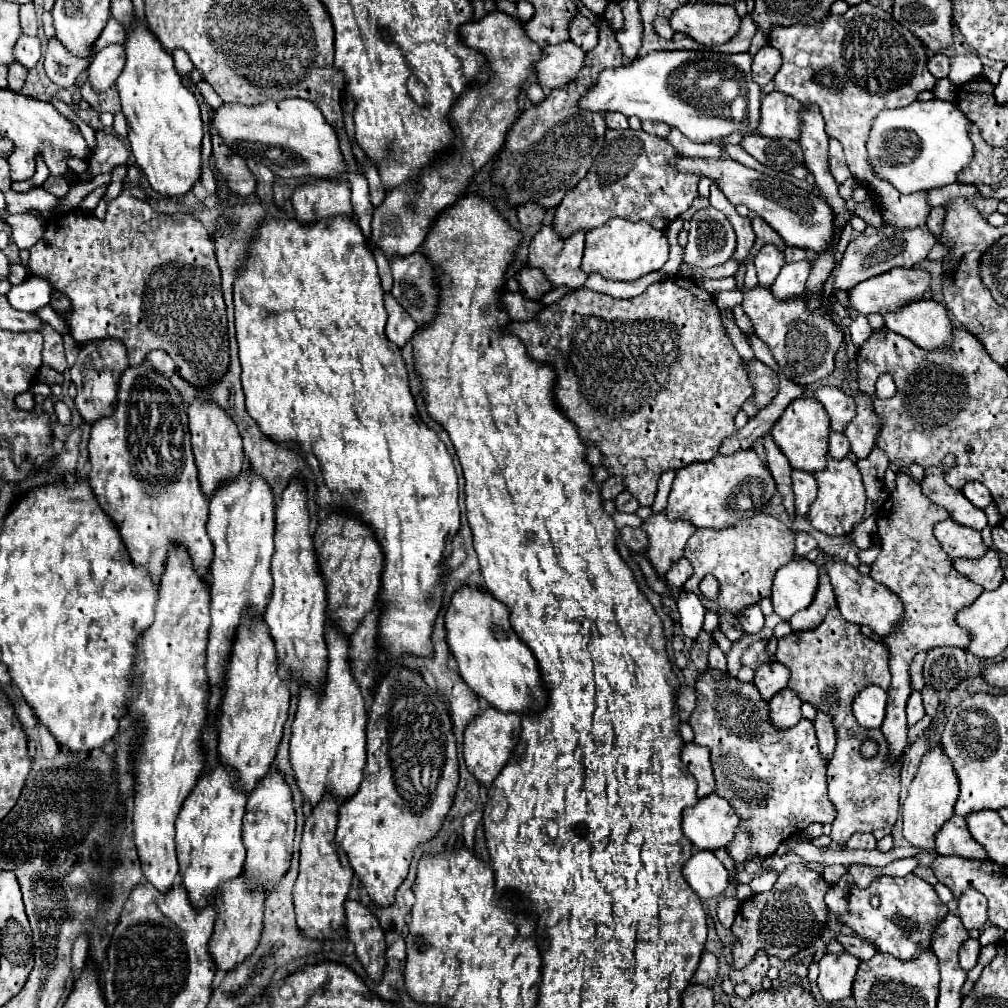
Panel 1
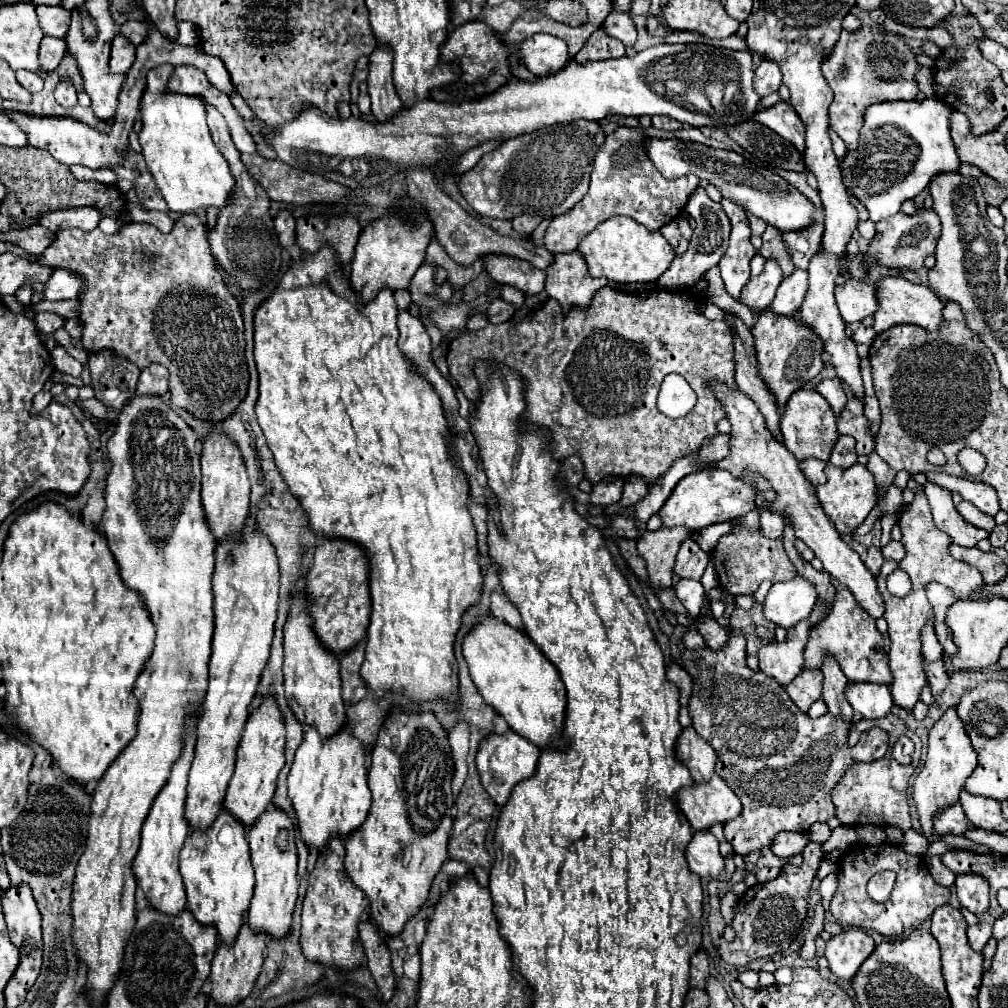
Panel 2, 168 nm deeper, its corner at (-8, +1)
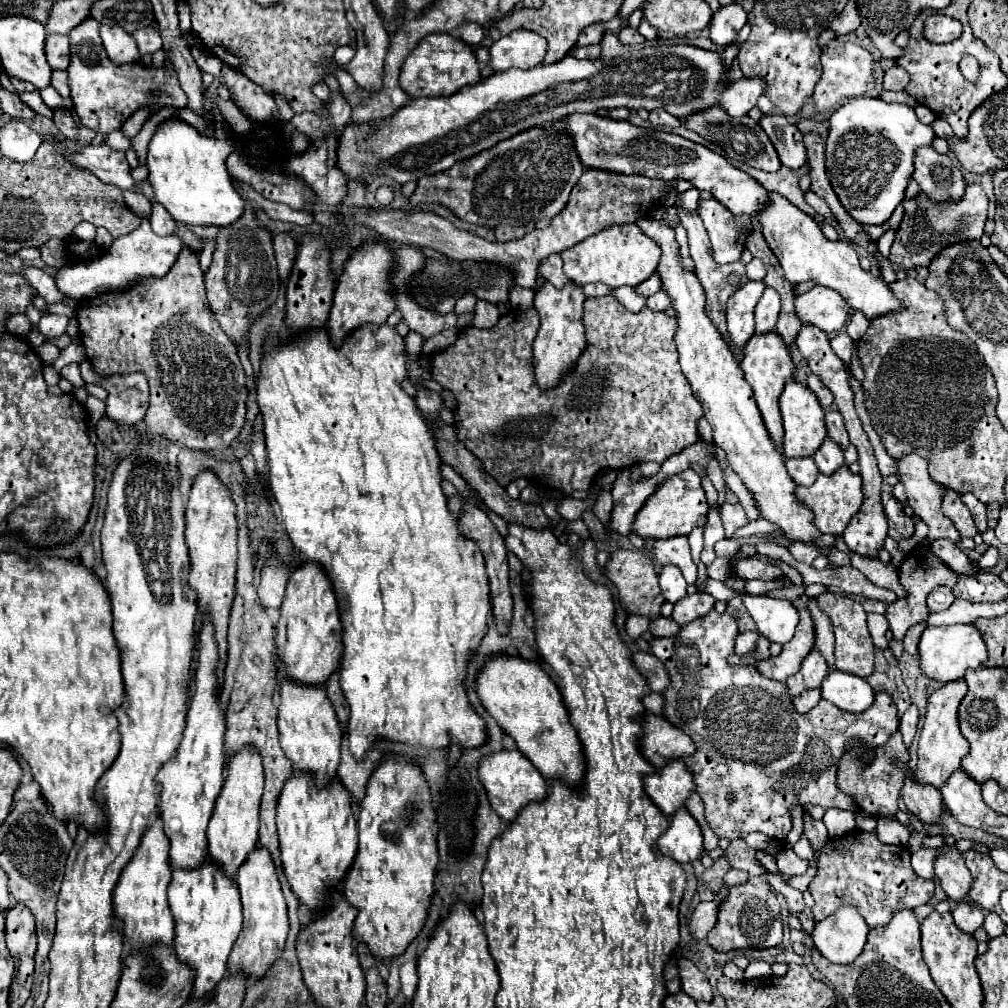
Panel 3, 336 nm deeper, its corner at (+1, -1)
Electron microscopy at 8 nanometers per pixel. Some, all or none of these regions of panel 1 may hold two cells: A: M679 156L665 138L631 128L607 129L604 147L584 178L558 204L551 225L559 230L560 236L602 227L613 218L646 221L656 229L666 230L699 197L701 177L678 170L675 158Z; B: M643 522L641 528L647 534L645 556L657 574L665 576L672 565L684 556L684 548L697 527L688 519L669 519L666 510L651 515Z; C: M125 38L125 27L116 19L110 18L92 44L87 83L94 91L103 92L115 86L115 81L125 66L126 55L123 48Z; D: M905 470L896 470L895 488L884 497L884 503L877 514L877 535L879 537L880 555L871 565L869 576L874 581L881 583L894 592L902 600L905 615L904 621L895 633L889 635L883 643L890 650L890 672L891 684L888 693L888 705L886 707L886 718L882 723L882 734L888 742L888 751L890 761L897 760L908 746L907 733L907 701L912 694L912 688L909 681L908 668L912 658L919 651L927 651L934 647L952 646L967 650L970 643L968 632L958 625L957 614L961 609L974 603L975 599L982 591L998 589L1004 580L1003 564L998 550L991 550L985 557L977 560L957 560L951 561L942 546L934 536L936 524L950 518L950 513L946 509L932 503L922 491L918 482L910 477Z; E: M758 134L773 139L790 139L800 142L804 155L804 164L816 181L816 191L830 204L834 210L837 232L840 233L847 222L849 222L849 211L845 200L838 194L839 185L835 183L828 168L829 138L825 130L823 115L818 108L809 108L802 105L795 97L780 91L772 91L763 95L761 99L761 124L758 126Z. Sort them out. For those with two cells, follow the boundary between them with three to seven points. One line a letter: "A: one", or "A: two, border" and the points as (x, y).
A: one
B: one
C: two, border (122, 44), (108, 44), (91, 55)
D: two, border (953, 561), (953, 565), (962, 574), (976, 582), (984, 590)
E: two, border (803, 106), (800, 114), (799, 141)

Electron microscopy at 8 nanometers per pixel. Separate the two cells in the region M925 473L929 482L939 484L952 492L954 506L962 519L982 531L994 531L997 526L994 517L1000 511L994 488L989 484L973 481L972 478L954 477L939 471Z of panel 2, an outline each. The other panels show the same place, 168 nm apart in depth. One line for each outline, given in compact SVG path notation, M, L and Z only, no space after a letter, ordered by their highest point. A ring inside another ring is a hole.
M925 472L929 482L936 483L951 492L961 493L963 499L974 504L979 511L994 518L1000 511L1000 503L994 488L972 478L954 477L943 472Z
M952 492L952 499L956 510L962 515L962 519L972 524L975 528L981 528L982 531L991 533L997 526L994 518L979 511L974 504L971 504L966 499L963 499L961 493Z

